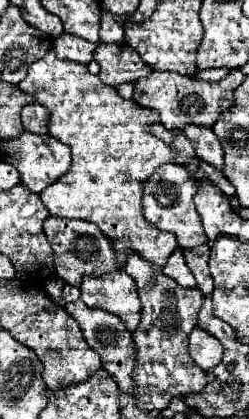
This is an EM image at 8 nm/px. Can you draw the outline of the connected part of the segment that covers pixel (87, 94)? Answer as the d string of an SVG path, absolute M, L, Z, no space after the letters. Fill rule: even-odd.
M52 49L42 57L40 61L32 63L28 67L28 75L24 81L18 83L20 91L30 95L34 103L40 103L48 109L48 133L68 145L72 149L72 165L64 177L60 177L56 183L46 187L40 197L44 205L48 207L52 217L68 217L68 219L84 219L94 225L114 243L114 249L118 253L118 261L124 265L126 261L126 249L138 251L146 261L162 269L172 253L172 249L178 247L176 239L168 231L158 231L154 225L146 221L142 215L142 189L144 181L164 163L180 163L186 165L192 159L196 159L196 151L192 149L192 141L184 137L182 129L174 129L174 141L164 143L160 137L152 135L148 131L150 125L160 123L160 115L156 115L154 109L136 105L132 99L122 99L114 87L104 85L98 75L92 75L86 65L76 65L74 61L62 61L52 53Z

